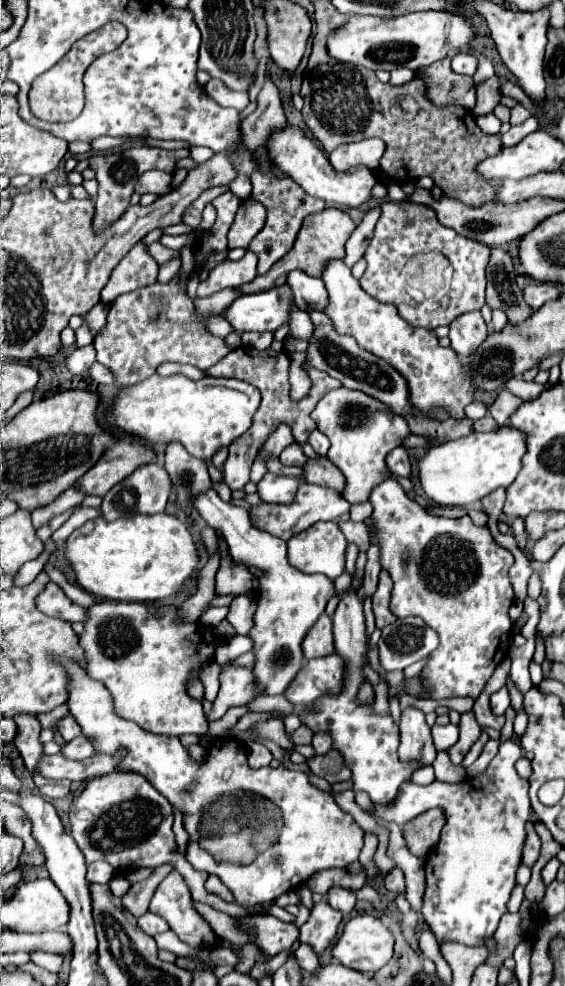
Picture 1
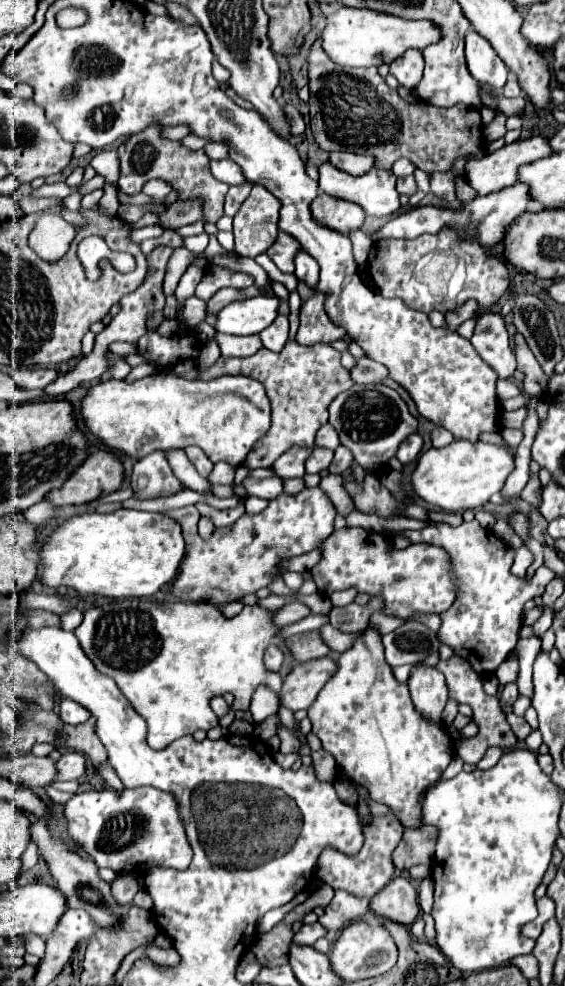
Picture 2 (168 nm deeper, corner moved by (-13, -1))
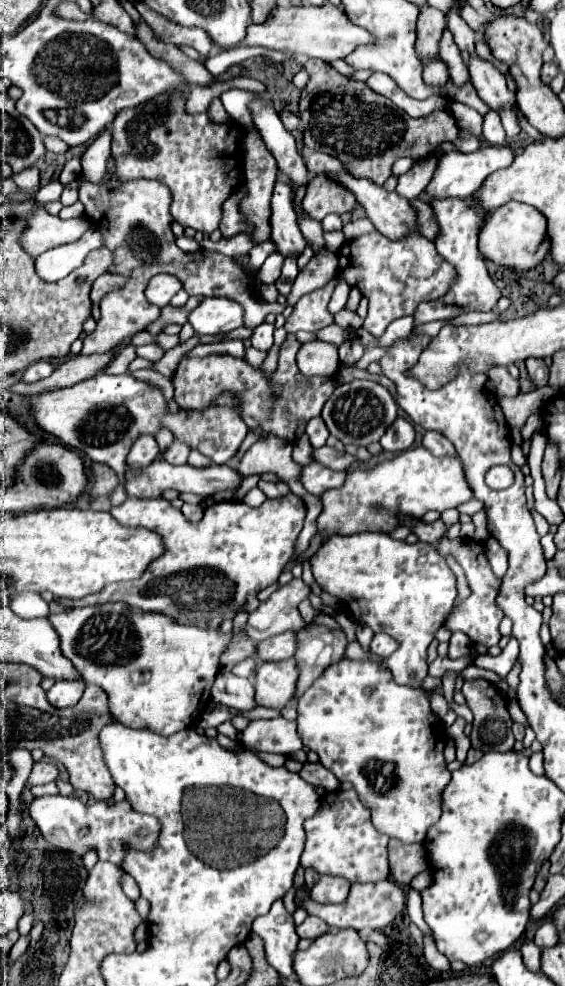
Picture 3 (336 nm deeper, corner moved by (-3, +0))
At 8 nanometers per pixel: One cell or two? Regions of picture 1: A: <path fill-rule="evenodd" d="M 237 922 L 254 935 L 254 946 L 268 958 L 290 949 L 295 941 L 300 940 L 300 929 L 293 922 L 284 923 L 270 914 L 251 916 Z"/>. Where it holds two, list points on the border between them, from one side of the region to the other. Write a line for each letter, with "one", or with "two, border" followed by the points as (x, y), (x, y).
A: one

